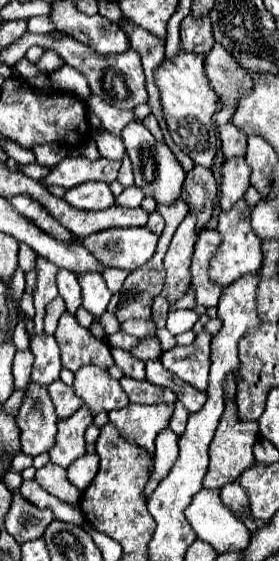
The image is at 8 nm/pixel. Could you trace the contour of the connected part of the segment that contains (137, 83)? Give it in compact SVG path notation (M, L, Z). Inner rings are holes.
M66 35L60 41L48 41L48 39L44 41L44 37L32 37L32 45L40 45L56 51L70 67L74 67L88 79L88 87L92 95L98 95L100 99L104 99L106 103L112 103L114 107L134 109L138 103L146 103L148 99L144 89L144 71L142 71L140 55L134 49L128 49L118 55L100 55L90 47L82 45L80 41L76 41L74 37L66 37Z

